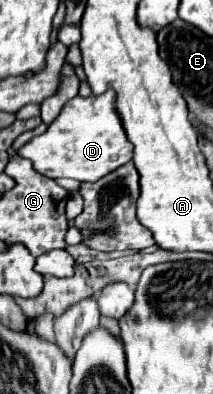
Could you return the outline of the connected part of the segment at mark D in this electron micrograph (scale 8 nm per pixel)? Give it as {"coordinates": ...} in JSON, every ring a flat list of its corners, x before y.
{"coordinates":[[115,92,103,96,75,96,49,124,47,132,21,146,19,156,33,162,35,170,47,178,75,178,97,182,101,176,133,160,133,146,125,136,123,122,115,110]]}

